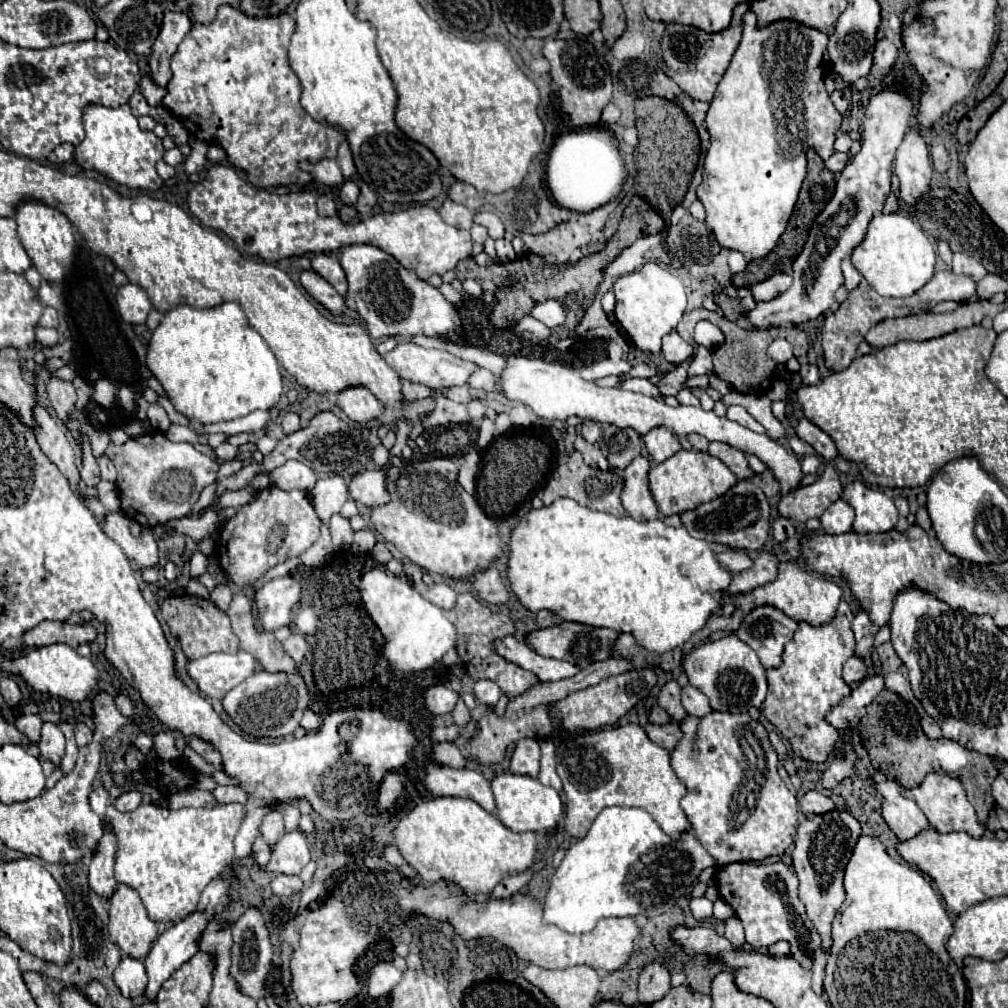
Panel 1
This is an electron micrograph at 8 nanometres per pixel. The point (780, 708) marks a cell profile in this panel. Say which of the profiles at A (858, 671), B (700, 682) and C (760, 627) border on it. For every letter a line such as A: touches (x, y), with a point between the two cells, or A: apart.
A: touches (842, 670)
B: touches (766, 688)
C: touches (783, 650)

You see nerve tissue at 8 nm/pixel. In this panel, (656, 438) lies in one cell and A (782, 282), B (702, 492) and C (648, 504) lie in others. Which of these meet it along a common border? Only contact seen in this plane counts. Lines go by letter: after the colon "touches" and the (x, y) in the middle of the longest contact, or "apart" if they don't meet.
A: apart
B: touches (668, 457)
C: touches (649, 457)

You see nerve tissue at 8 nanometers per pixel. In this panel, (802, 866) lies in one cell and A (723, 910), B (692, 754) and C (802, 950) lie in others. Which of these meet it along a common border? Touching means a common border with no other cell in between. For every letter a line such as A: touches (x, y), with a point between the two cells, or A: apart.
A: apart
B: touches (796, 833)
C: touches (806, 912)

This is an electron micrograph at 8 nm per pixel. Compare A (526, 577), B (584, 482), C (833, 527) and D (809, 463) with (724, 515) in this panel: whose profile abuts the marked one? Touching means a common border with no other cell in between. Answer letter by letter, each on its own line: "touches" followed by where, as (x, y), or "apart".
A: touches (695, 537)
B: apart
C: apart
D: apart

